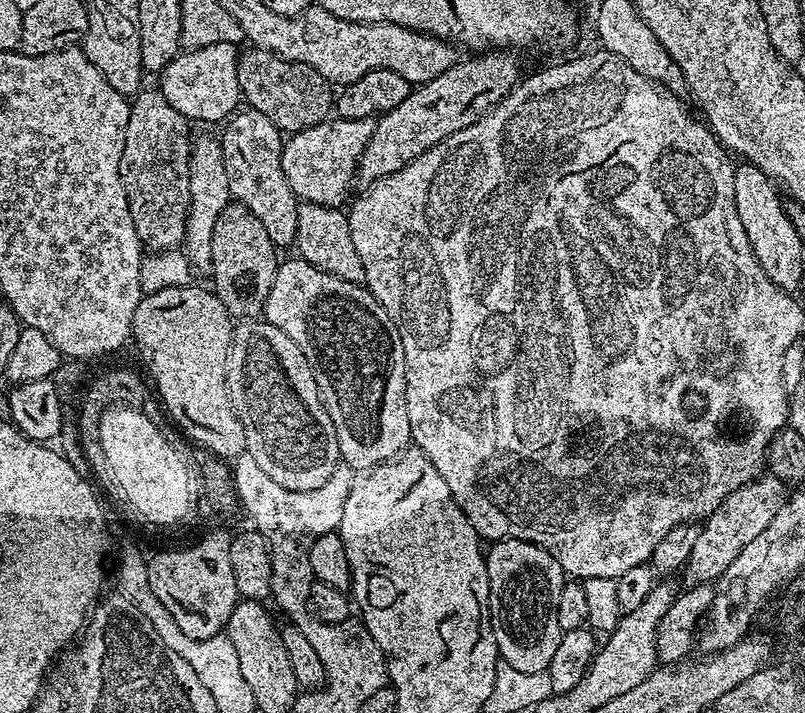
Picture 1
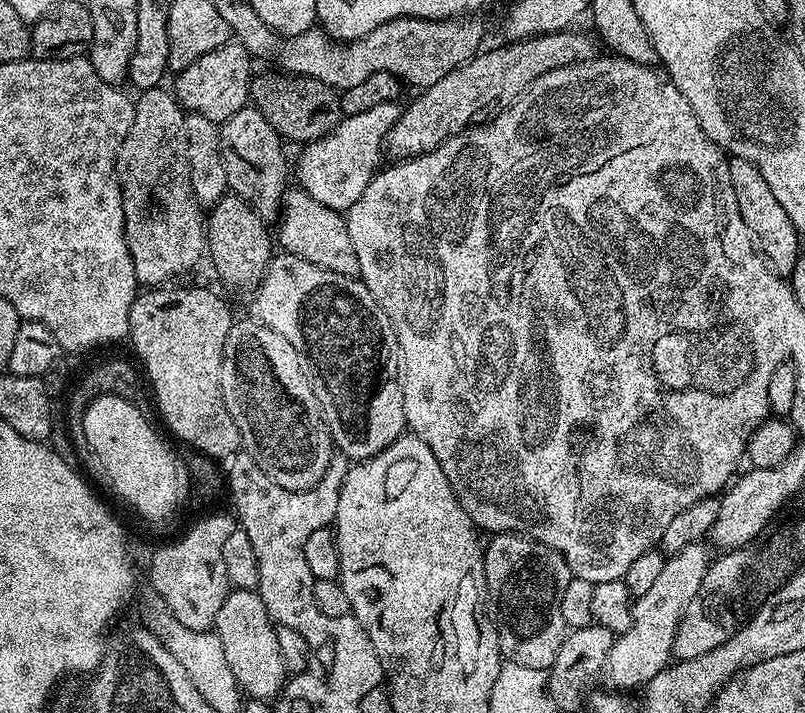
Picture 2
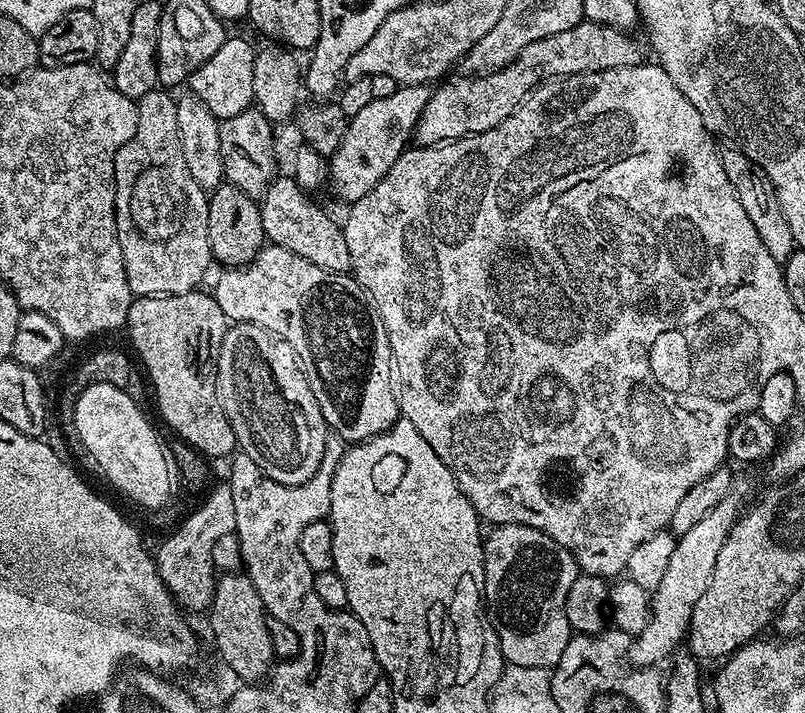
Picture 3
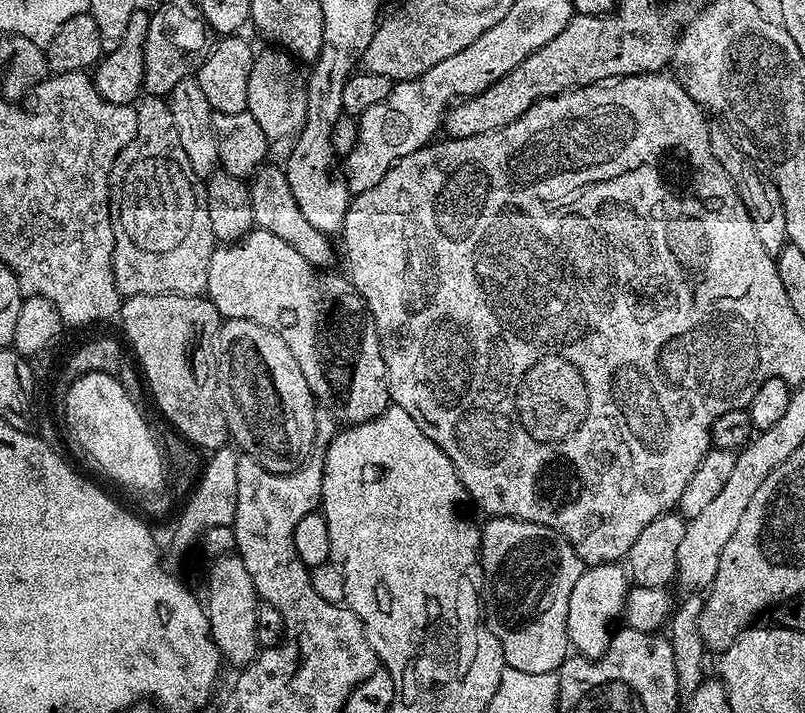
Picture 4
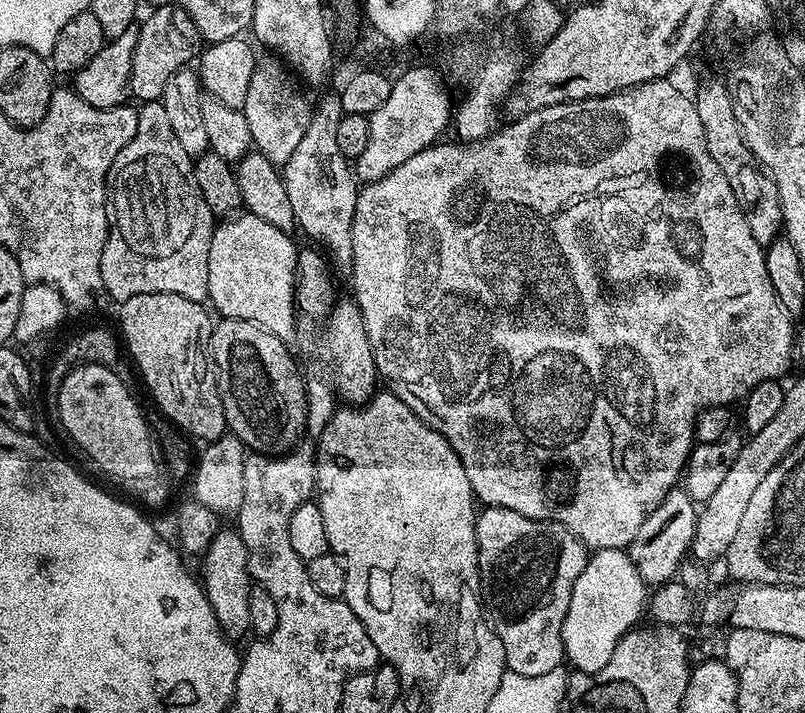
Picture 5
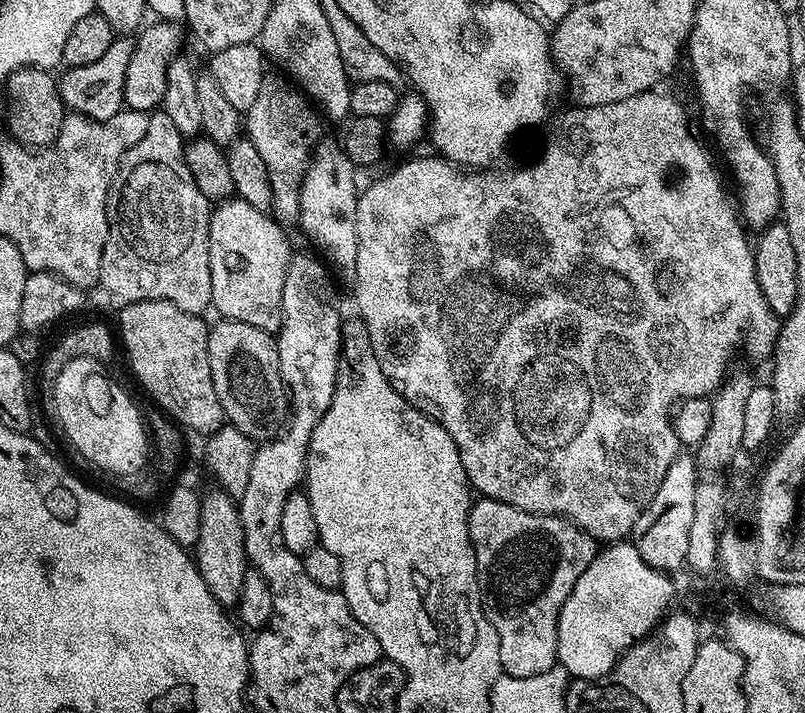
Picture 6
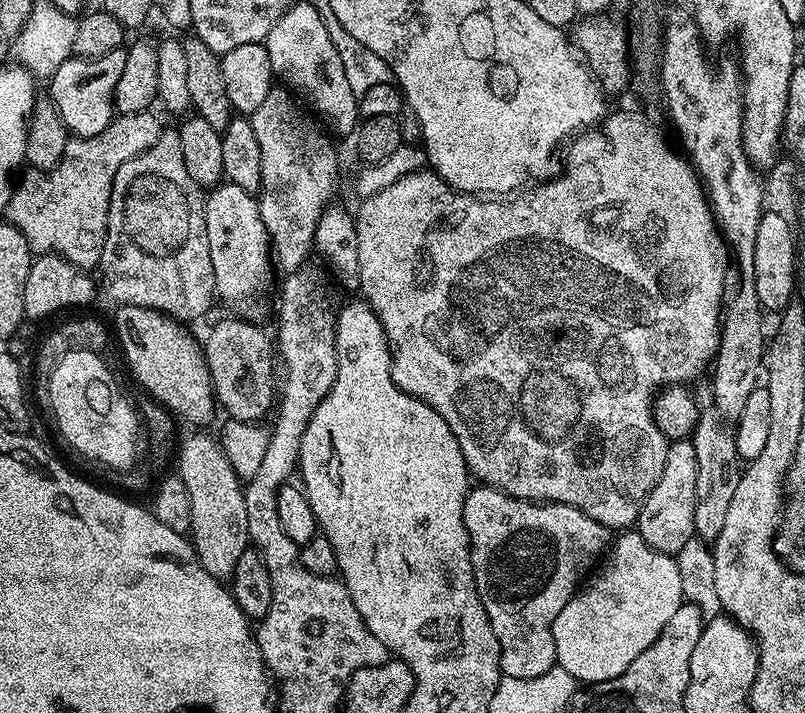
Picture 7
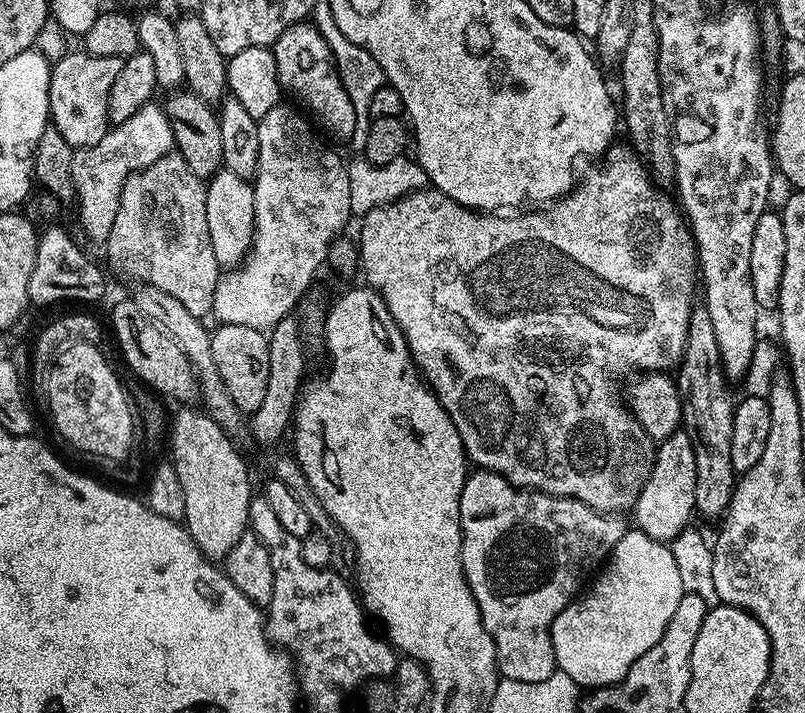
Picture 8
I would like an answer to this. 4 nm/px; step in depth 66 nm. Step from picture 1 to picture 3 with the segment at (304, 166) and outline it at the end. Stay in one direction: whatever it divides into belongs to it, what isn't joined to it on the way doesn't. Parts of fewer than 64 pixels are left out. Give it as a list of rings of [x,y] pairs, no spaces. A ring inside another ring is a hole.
[[[427,84],[398,86],[390,98],[378,98],[378,102],[370,102],[370,106],[351,116],[338,150],[330,157],[330,188],[332,184],[333,194],[345,200],[345,205],[350,206],[358,198],[370,194],[370,190],[382,182],[390,166],[394,166],[413,139],[416,123],[420,120],[429,95]]]

